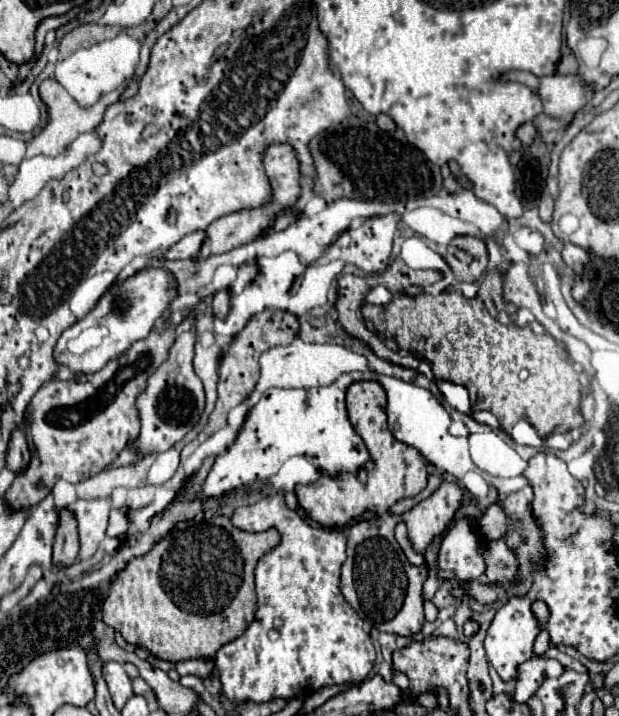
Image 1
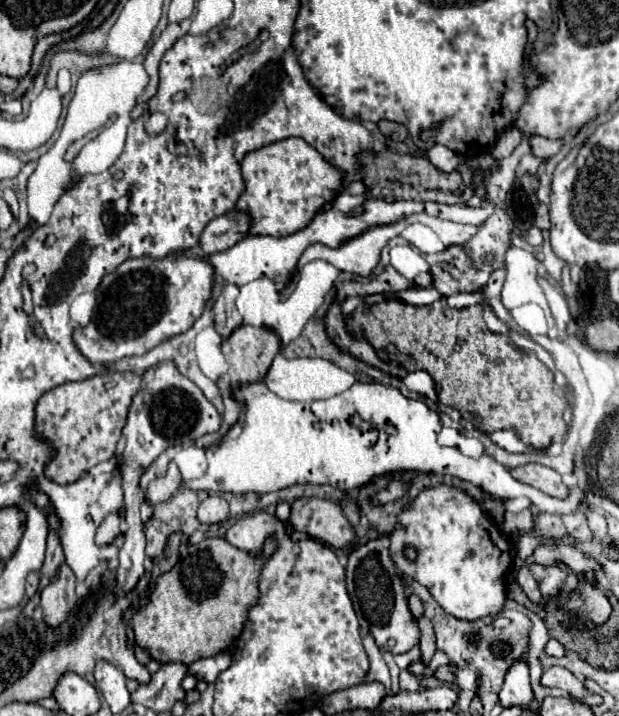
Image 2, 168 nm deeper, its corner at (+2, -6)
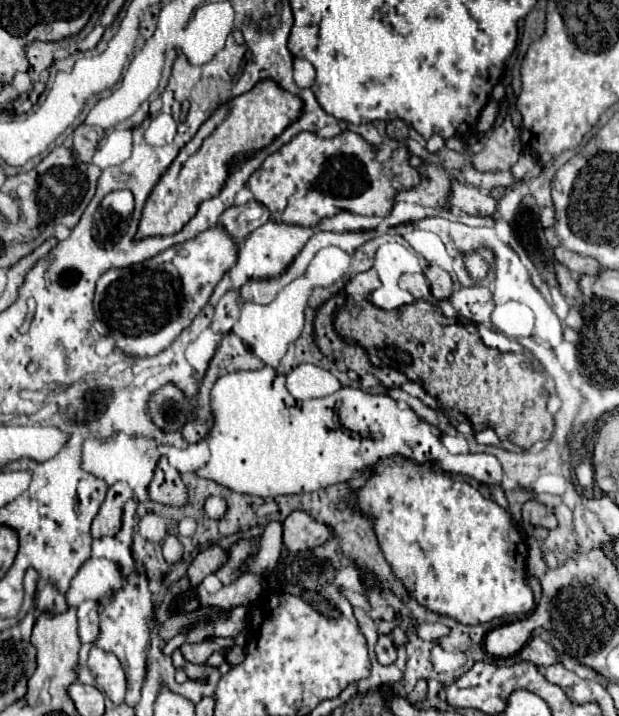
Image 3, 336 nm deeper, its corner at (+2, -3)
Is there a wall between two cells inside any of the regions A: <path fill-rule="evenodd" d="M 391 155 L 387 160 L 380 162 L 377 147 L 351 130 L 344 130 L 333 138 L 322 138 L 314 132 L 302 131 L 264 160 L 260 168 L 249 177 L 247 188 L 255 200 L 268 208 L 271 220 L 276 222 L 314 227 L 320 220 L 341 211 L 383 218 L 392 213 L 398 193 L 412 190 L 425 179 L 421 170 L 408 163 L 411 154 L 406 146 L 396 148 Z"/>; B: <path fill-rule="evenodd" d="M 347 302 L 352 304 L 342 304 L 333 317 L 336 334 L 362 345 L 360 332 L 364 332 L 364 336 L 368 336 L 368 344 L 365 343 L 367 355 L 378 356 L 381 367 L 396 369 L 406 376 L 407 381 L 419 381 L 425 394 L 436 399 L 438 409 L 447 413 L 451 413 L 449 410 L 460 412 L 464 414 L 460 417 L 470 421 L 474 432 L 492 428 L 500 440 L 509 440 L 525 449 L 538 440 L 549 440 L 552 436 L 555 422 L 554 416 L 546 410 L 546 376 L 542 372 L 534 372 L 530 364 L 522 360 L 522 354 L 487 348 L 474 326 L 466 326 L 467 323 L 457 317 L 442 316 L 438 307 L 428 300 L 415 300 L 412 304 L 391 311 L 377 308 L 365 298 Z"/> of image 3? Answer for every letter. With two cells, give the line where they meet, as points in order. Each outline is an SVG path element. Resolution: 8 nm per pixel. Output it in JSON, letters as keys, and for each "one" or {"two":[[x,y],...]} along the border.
{"A":"one","B":"one"}

